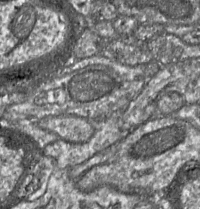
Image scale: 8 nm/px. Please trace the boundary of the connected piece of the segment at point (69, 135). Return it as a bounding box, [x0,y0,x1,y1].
[37,115,94,143]

